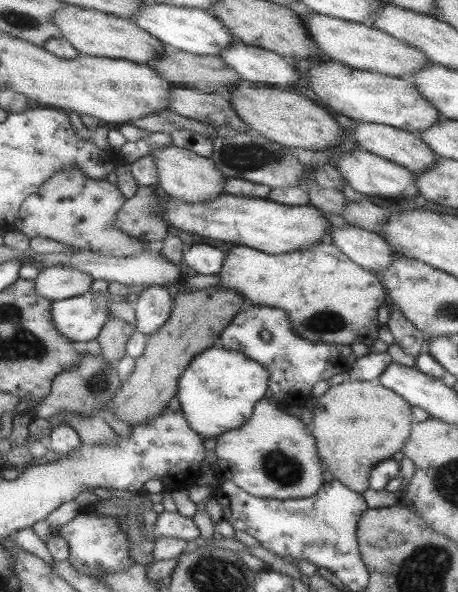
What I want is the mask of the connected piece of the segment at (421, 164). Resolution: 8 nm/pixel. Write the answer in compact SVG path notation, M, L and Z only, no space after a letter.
M359 122L353 127L357 147L388 159L413 173L429 168L439 156L419 135L381 123Z

